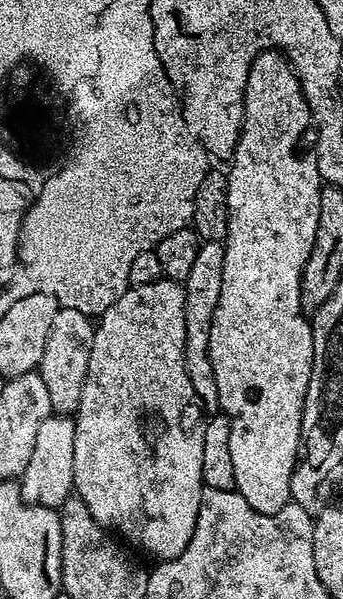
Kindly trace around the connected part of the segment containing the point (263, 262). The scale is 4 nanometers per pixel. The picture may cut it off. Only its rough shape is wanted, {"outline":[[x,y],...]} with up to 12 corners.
{"outline":[[291,61],[243,85],[209,362],[234,491],[292,503],[313,334],[312,127]]}

